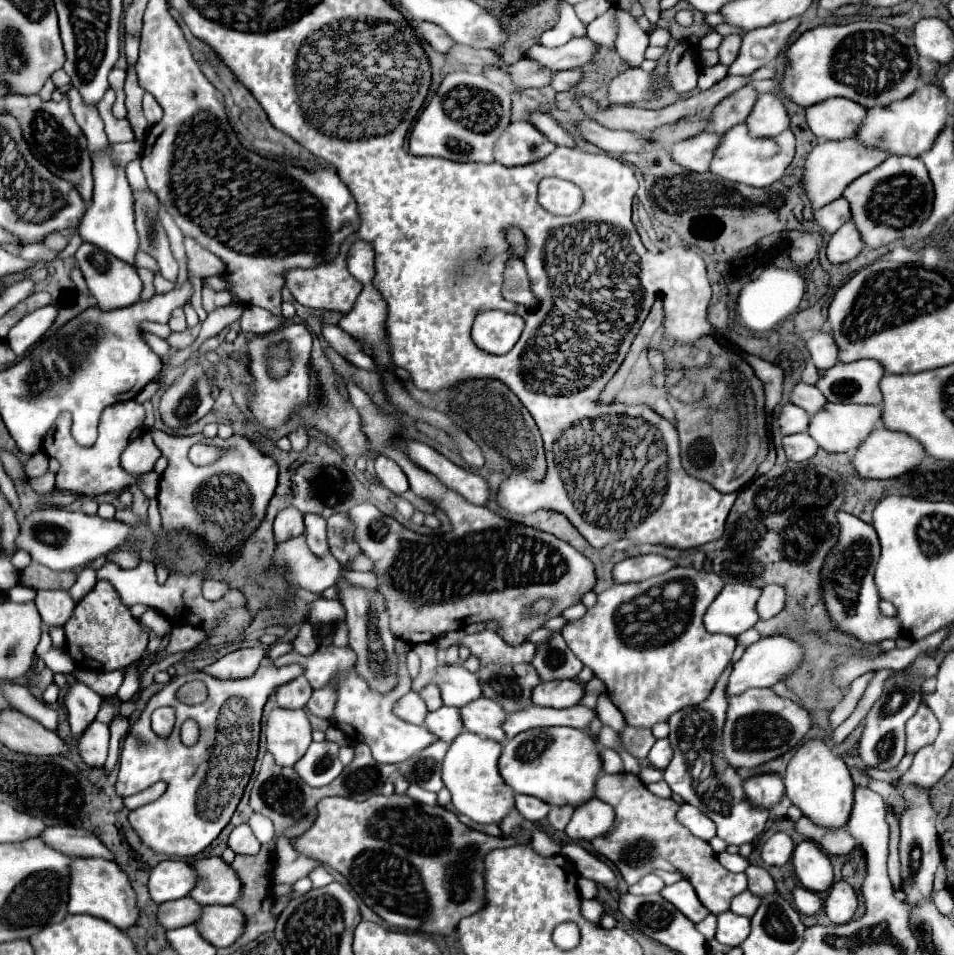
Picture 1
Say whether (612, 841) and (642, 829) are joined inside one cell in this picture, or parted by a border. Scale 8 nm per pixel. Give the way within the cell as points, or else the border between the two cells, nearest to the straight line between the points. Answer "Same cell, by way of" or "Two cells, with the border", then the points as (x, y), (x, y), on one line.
Same cell, by way of (626, 834)

